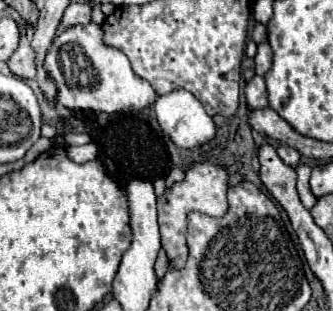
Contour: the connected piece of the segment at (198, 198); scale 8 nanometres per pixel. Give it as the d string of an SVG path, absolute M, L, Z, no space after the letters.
M195 161L187 173L185 179L179 183L173 183L165 189L163 195L157 197L157 211L159 211L159 231L161 231L161 249L167 253L169 267L183 269L185 257L187 257L187 215L191 211L205 213L209 217L225 217L229 203L227 203L227 191L229 191L229 169L223 165L217 165L213 161Z

